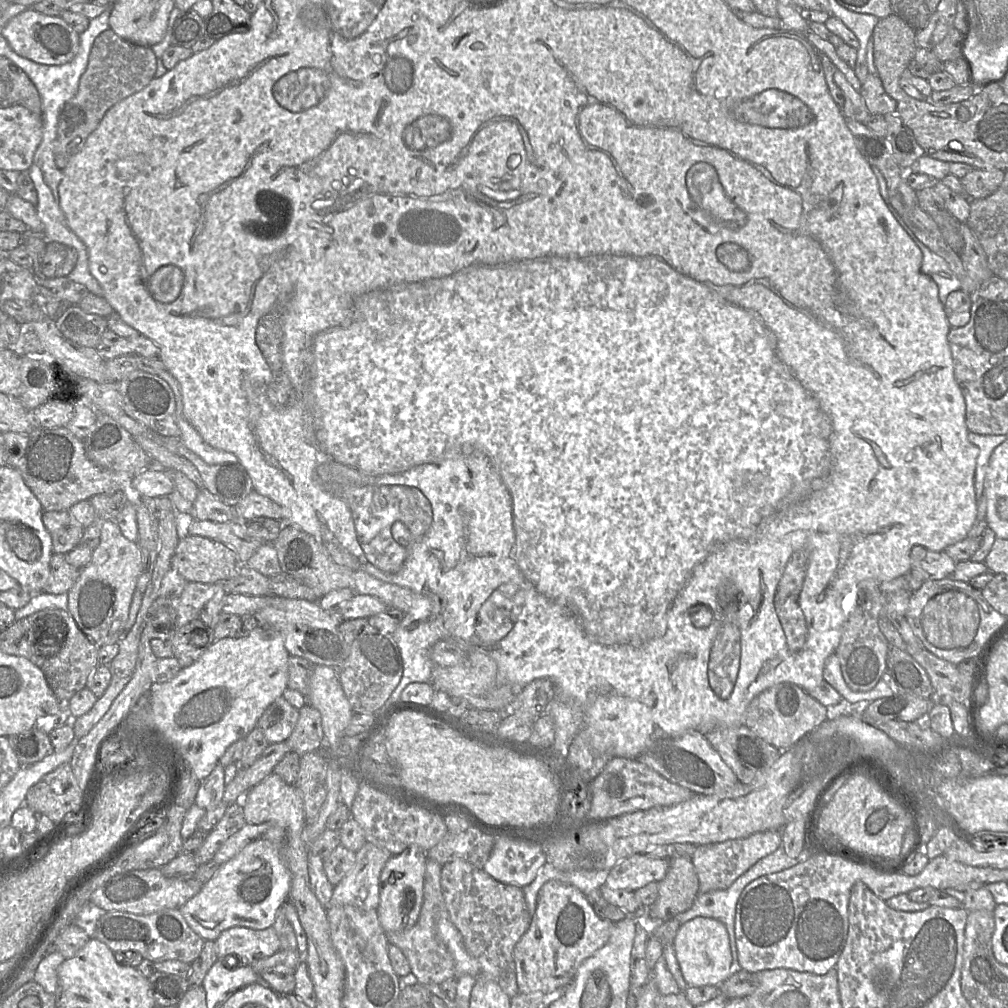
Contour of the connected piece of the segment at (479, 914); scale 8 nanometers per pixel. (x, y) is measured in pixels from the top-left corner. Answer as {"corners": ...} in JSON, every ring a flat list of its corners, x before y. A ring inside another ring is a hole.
{"corners":[[464,860,442,866,440,885,450,920,461,933,468,954,480,965,478,977,498,982,501,973,511,965,515,945,531,923,523,887,499,882]]}

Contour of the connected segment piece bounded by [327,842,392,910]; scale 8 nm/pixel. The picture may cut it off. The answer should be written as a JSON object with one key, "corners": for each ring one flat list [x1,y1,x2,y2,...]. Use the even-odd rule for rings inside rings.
{"corners":[[366,842,356,853,355,865,333,888,327,907,355,906,363,910,377,909,380,873,392,854]]}

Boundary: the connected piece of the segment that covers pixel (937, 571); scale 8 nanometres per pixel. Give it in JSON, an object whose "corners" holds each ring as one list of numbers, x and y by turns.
{"corners":[[919,545,912,547,910,558,909,572,922,581,950,577,956,567,956,562,944,551,935,552]]}

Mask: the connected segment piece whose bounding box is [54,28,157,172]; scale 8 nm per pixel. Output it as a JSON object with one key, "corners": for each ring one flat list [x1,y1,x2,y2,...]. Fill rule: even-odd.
{"corners":[[111,28,96,37,87,68,80,77,78,91,63,106,58,116,54,160,62,172,70,158,83,148,86,139,98,127,106,112,121,100,144,89,155,78,156,61,150,47,130,43]]}

